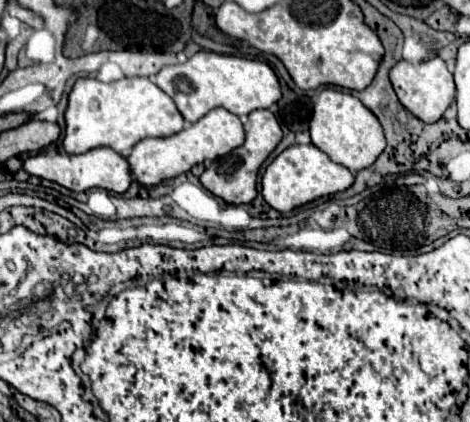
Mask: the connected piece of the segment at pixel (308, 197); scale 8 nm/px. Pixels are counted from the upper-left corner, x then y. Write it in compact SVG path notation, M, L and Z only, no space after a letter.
M295 143L267 165L261 179L261 193L273 209L277 209L279 213L289 213L295 207L311 203L317 197L345 191L353 185L353 181L355 181L353 173L347 167L333 163L329 155L323 153L319 147Z

